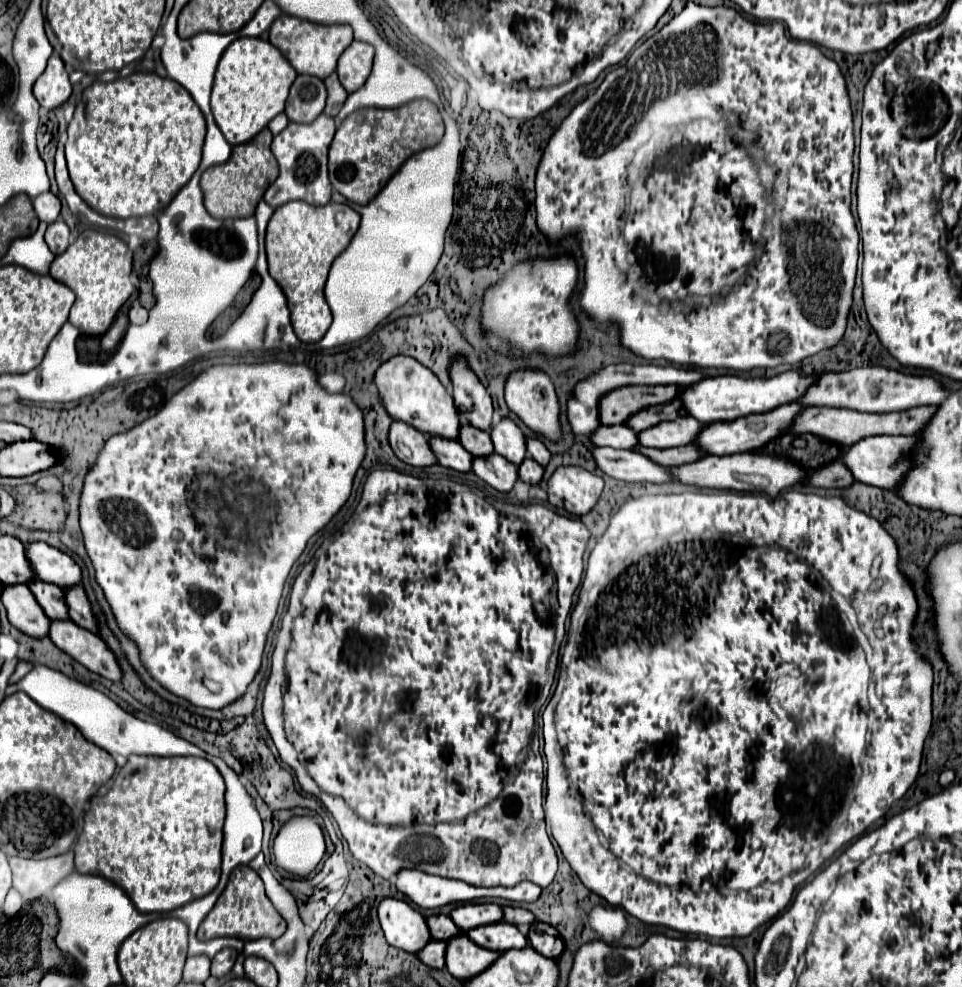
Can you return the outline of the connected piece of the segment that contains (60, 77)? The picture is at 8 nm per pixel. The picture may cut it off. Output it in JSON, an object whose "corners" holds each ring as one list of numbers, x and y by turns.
{"corners":[[57,53,51,55,47,69,35,81,33,95,39,101,39,105,45,109,55,109,69,99,69,95,71,95,69,73]]}

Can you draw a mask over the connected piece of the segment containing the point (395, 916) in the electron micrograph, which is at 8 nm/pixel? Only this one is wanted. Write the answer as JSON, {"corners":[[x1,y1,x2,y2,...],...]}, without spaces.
{"corners":[[385,897,381,899,377,911,389,945,407,953,417,953,431,939,429,929,425,925,425,917,409,903]]}

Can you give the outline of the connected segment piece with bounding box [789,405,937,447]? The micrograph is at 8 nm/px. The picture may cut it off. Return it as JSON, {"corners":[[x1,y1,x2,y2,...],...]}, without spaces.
{"corners":[[807,407,803,409,789,427,789,433,813,433,817,437,825,437,825,441,837,441,841,447,849,447,865,437,873,435,915,435,923,429,925,421,935,413,933,407,913,407,899,413,861,413,851,409,829,409,829,407]]}

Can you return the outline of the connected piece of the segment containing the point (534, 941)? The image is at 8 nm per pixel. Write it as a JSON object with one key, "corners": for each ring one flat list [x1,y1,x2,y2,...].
{"corners":[[533,923,533,927,527,933,529,945,537,949,541,955,555,959,563,951,563,939,561,935,547,923]]}

